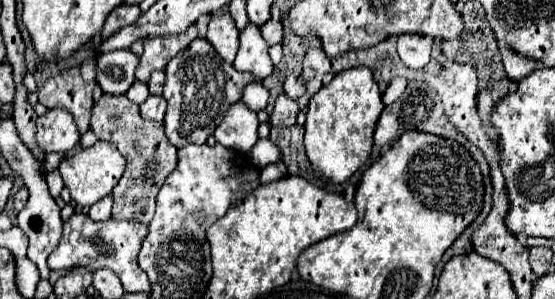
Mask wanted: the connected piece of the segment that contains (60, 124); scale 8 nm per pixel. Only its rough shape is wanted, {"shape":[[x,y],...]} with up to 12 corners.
{"shape":[[61,108],[37,118],[35,140],[47,152],[79,142],[73,116]]}

